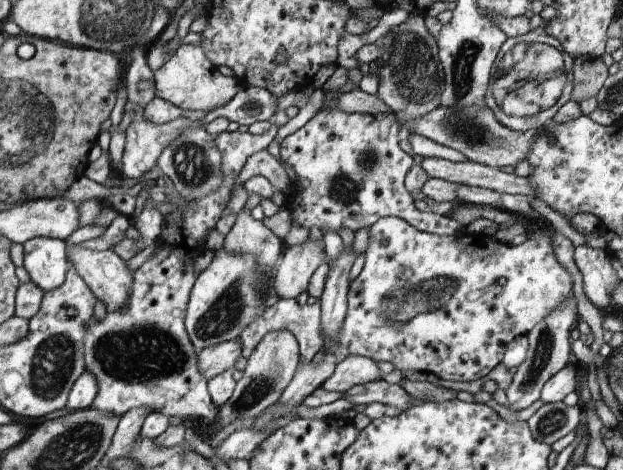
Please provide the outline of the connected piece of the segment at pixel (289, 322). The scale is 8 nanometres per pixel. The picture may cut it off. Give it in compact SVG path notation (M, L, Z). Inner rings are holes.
M276 298L271 305L265 309L261 317L258 317L239 337L242 340L242 356L249 359L257 349L257 346L269 332L292 333L299 346L300 363L310 364L314 356L321 351L324 345L324 329L321 325L321 306L319 299L314 305L299 305L295 298Z

